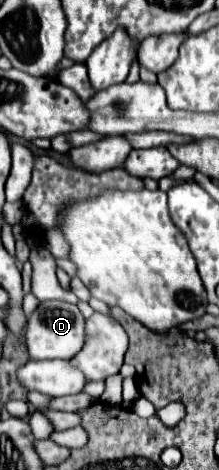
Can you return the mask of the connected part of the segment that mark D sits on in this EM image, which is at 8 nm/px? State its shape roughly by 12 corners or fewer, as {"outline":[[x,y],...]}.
{"outline":[[42,301],[28,317],[28,359],[72,359],[84,317],[64,301]]}

